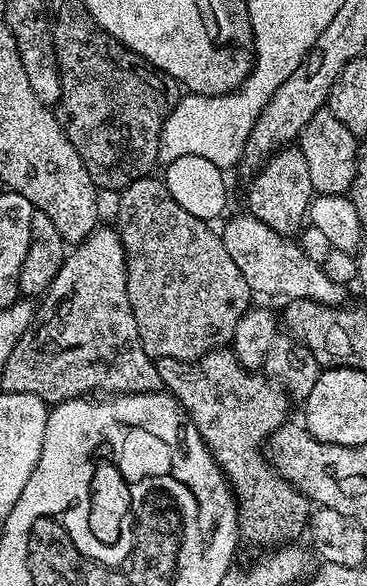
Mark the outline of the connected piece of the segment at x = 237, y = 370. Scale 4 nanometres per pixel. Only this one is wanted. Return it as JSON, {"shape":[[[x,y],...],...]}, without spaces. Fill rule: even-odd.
{"shape":[[[227,347],[209,351],[196,361],[161,357],[155,361],[155,366],[157,375],[161,375],[163,389],[187,412],[187,416],[203,437],[203,442],[214,455],[220,471],[231,486],[231,492],[235,494],[240,538],[246,544],[248,541],[251,545],[267,545],[263,547],[278,547],[284,543],[294,542],[298,538],[295,536],[302,529],[304,532],[308,528],[309,518],[313,512],[312,506],[302,493],[298,493],[287,480],[279,476],[278,471],[264,454],[263,457],[259,454],[259,448],[262,445],[264,448],[271,434],[288,420],[289,398],[286,392],[272,384],[262,372],[247,369]]]}

